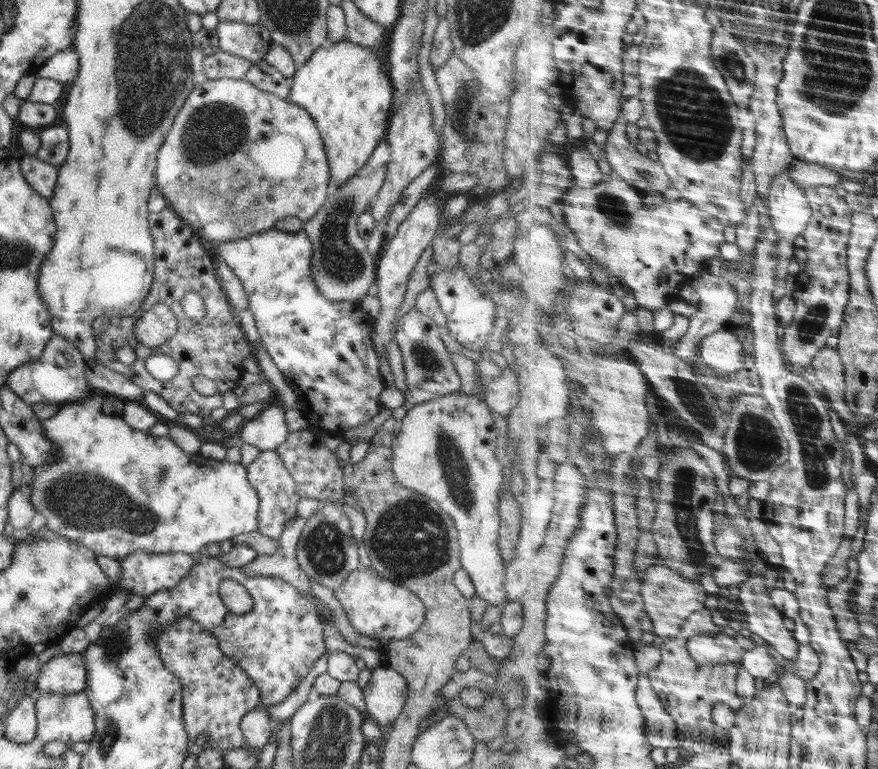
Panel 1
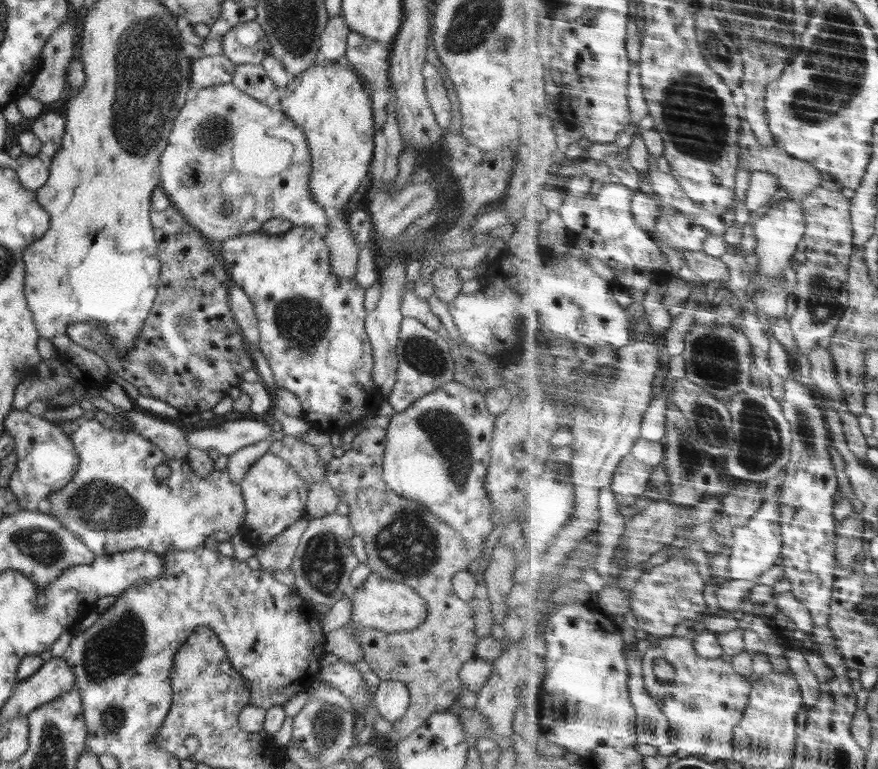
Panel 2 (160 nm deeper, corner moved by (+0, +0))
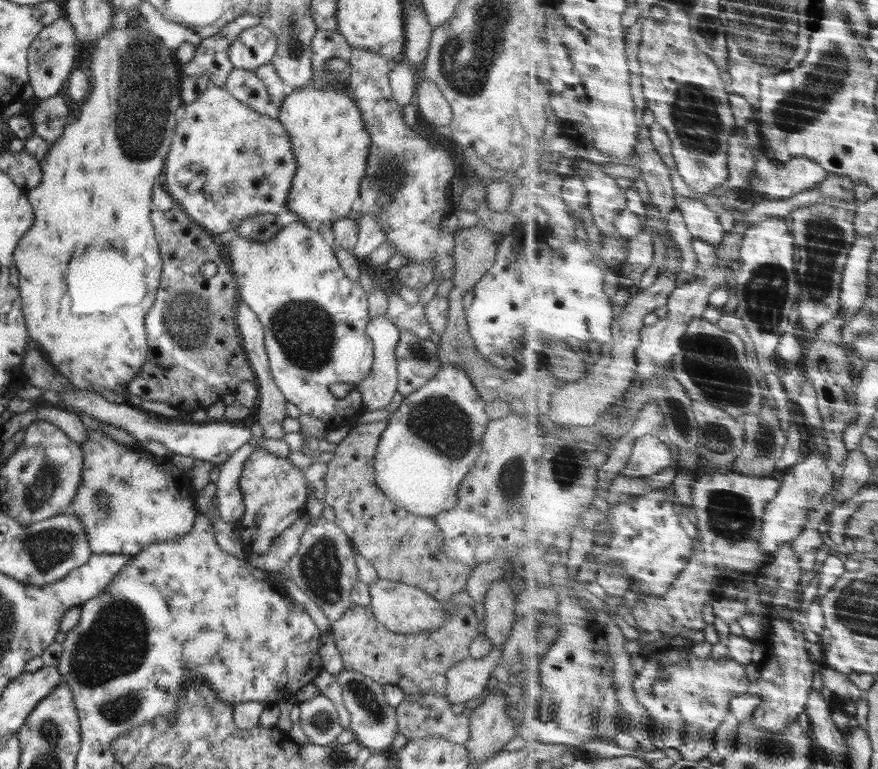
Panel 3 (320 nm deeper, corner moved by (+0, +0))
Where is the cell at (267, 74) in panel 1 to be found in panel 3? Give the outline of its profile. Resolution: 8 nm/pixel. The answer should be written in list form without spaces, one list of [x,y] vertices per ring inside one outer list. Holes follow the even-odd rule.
[[[235,68],[227,78],[226,88],[238,101],[246,104],[258,114],[276,118],[279,108],[268,94],[268,88],[258,78],[255,71]]]

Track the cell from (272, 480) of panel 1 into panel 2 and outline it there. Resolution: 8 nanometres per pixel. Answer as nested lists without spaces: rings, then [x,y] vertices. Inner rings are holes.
[[[270,452],[253,464],[239,485],[246,503],[244,524],[249,530],[248,536],[254,538],[257,545],[267,543],[293,522],[305,517],[309,484],[300,480],[282,458]]]

